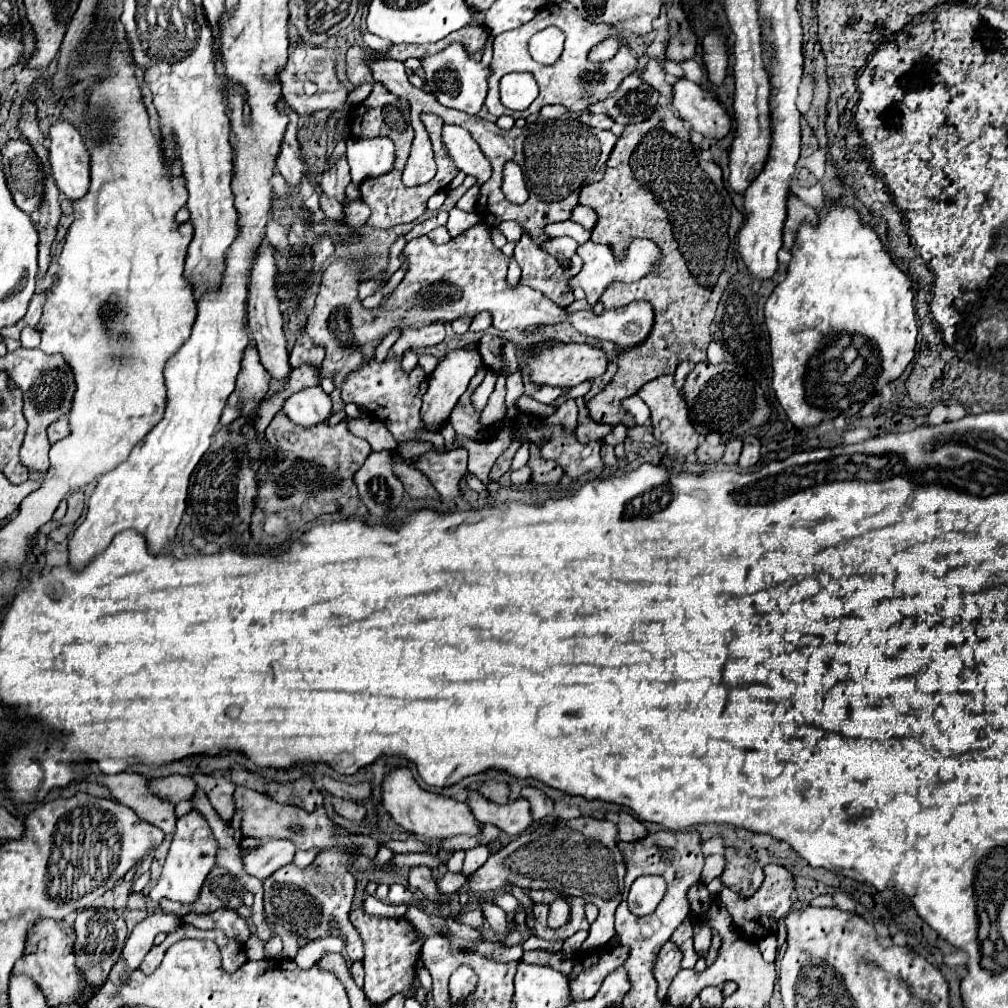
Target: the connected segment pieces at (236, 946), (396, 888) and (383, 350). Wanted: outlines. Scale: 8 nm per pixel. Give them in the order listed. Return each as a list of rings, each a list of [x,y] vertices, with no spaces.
[[[229,939],[227,943],[223,943],[221,953],[223,953],[223,965],[227,971],[237,971],[247,961],[245,945],[235,939]]]
[[[393,883],[393,885],[389,885],[389,897],[387,899],[391,905],[411,905],[415,899],[415,893],[407,885]]]
[[[395,329],[395,331],[391,331],[391,333],[383,339],[383,343],[377,347],[377,351],[375,351],[375,359],[377,359],[377,361],[385,361],[387,355],[389,355],[391,345],[393,345],[397,339],[399,339],[399,331]]]

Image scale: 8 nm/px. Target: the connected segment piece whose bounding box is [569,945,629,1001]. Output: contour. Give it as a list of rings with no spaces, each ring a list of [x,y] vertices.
[[[617,945],[613,949],[597,949],[593,953],[577,953],[573,957],[573,973],[569,975],[573,1001],[591,999],[599,991],[603,979],[621,967],[627,955],[629,949],[623,945]]]

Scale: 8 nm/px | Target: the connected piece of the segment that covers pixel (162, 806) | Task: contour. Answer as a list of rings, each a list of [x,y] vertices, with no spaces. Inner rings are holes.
[[[115,773],[111,775],[111,785],[107,783],[111,795],[131,807],[141,819],[159,827],[163,833],[175,833],[175,805],[161,801],[147,789],[145,777],[137,773]]]

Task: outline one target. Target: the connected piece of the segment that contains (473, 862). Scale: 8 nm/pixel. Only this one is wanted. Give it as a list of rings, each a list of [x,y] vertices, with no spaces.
[[[479,845],[475,849],[469,849],[467,851],[467,857],[465,857],[465,865],[463,865],[463,873],[465,875],[473,875],[489,857],[489,845]]]

